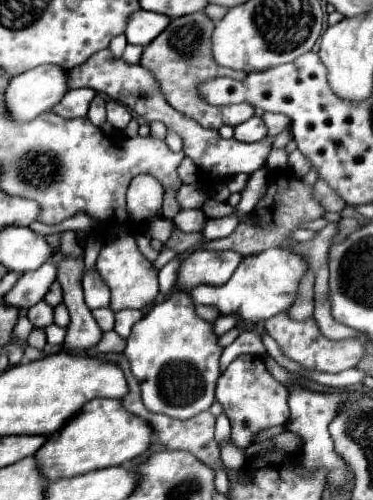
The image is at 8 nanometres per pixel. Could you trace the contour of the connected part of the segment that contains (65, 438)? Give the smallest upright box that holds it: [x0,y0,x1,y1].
[36,399,152,481]

